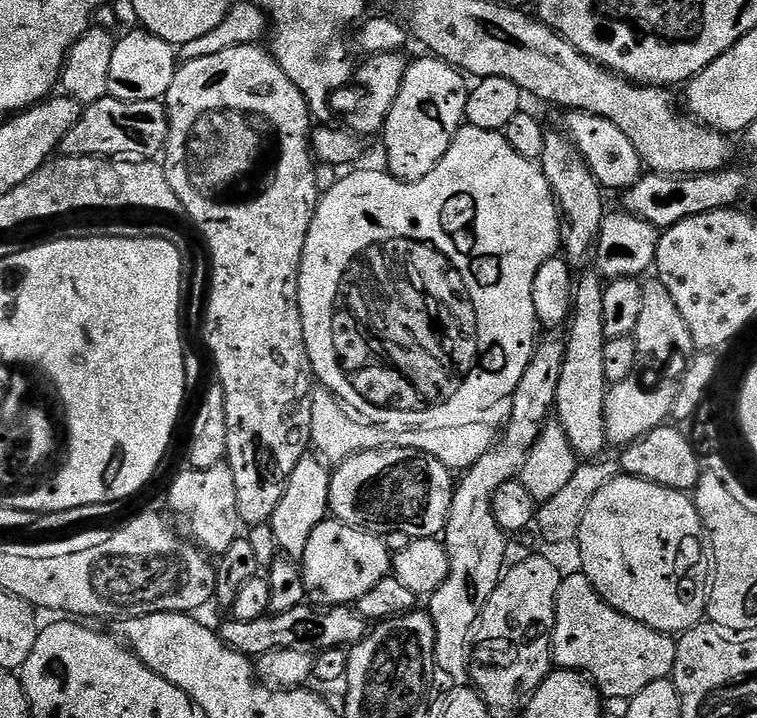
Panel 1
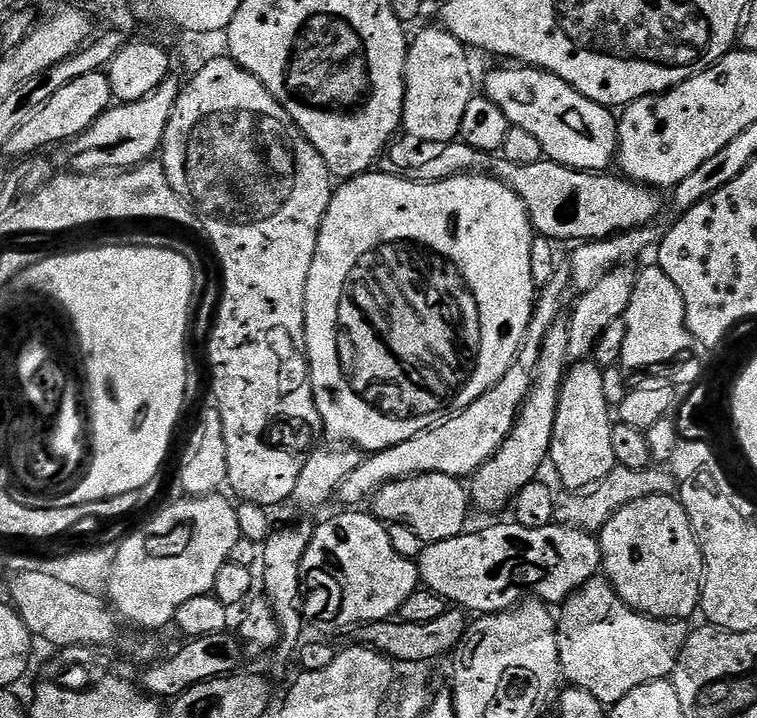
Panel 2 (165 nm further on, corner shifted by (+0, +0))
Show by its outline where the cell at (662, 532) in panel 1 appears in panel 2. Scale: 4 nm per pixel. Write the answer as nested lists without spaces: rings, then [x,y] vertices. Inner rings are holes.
[[[650,496],[630,502],[613,514],[598,532],[600,563],[603,575],[612,588],[635,612],[652,616],[655,620],[682,620],[697,615],[700,607],[700,590],[704,586],[704,559],[700,544],[686,518],[679,499],[671,496]]]

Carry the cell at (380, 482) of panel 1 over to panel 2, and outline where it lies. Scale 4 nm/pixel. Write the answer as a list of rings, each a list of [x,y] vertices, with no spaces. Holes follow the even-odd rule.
[[[437,472],[407,476],[376,489],[375,494],[370,497],[370,512],[385,525],[406,525],[410,530],[414,530],[414,534],[418,534],[418,538],[423,540],[425,545],[449,540],[465,531],[464,523],[468,520],[470,492],[465,485],[463,488],[460,484],[463,483],[457,477]]]

